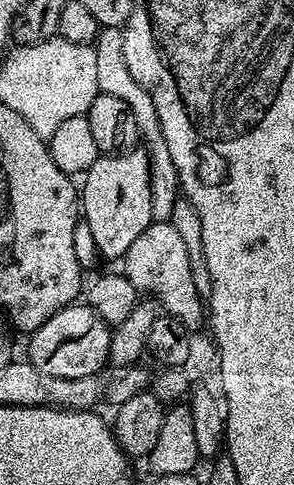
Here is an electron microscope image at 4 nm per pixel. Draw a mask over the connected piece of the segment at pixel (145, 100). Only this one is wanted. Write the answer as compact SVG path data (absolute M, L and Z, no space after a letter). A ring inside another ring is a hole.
M100 27L93 47L97 54L99 91L113 94L113 98L121 98L121 102L126 102L129 105L129 110L133 110L133 119L137 121L137 130L149 156L151 219L155 222L170 221L174 206L181 199L177 166L173 166L173 157L169 155L169 146L165 146L165 134L161 130L161 122L157 118L157 106L153 106L153 98L149 98L149 94L141 86L141 82L137 82L137 78L133 78L133 74L129 74L129 66L125 66L123 29Z

